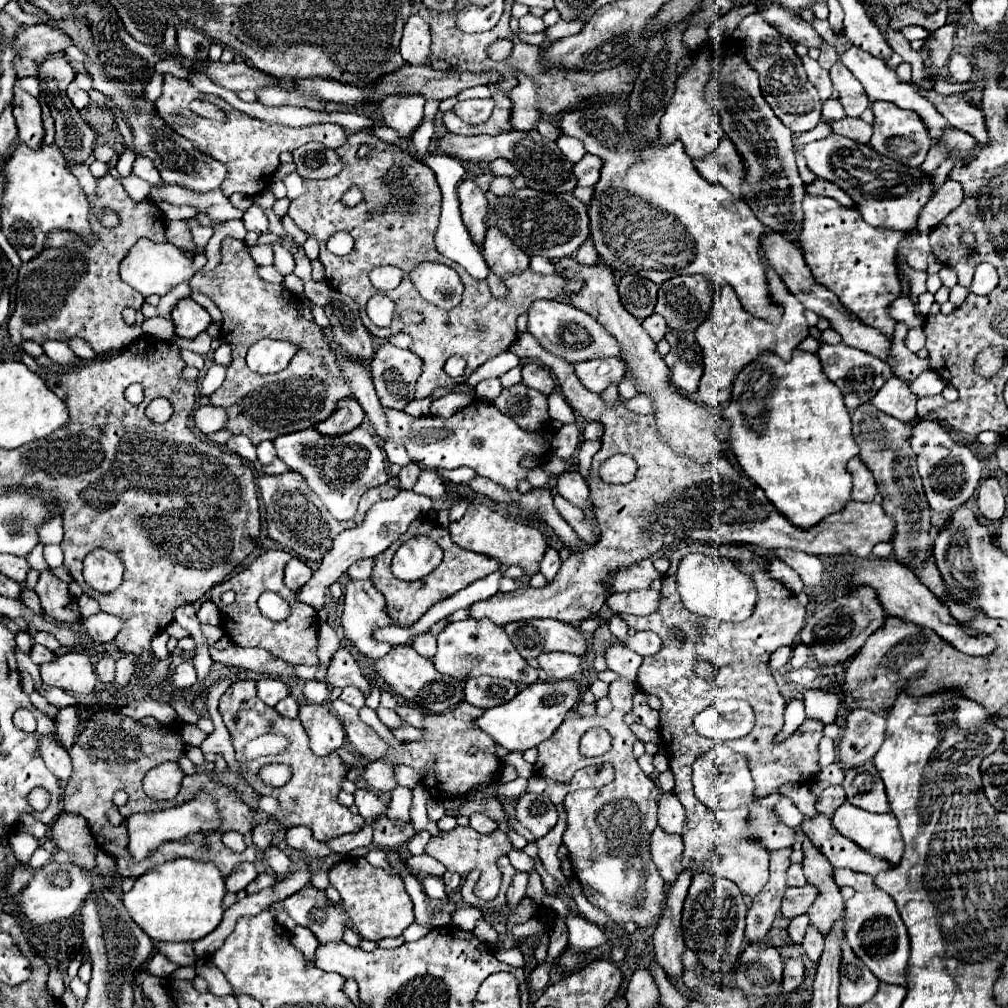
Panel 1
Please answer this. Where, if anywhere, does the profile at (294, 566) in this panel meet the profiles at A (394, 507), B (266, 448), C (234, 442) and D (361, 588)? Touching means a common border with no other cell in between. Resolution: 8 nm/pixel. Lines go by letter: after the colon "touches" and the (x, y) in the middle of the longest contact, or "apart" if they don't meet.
A: touches (306, 582)
B: apart
C: apart
D: apart

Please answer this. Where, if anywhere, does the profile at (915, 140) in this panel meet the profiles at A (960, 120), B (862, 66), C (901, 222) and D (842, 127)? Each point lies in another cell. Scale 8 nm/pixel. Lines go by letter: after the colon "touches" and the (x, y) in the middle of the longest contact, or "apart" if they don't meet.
A: apart
B: touches (909, 110)
C: touches (891, 158)
D: touches (871, 135)

